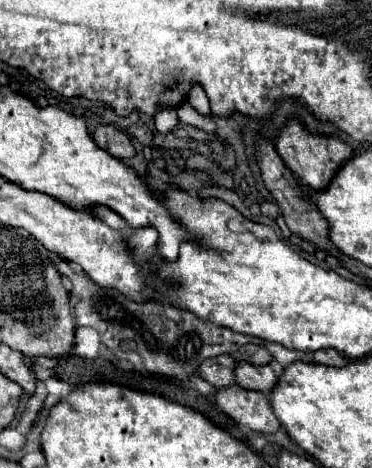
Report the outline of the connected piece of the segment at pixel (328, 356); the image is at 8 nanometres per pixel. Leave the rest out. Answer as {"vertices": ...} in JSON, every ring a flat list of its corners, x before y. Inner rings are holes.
{"vertices":[[322,348,322,350,314,352,314,362,326,364,326,366,344,366,348,360,340,352,336,352,332,348]]}

